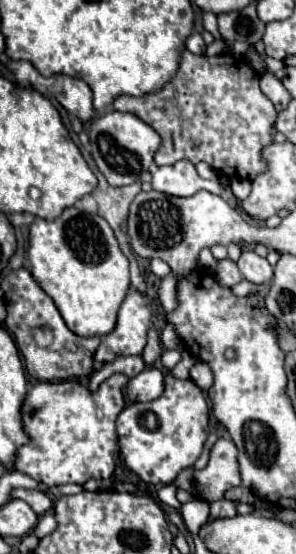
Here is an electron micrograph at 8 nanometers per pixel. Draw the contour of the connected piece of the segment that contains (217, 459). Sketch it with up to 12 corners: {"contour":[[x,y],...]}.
{"contour":[[219,438],[205,470],[195,470],[197,494],[221,500],[241,484],[237,448]]}

